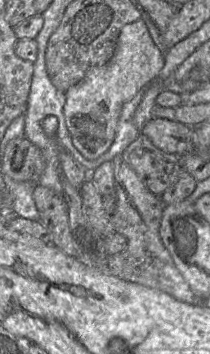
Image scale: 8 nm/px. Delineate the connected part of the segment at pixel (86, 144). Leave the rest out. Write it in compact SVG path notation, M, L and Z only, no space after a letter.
M141 18L125 25L119 34L116 49L111 60L103 66L93 67L76 85L66 92L63 108L66 127L73 146L86 158L97 159L111 147L123 105L131 100L140 90L144 90L155 80L165 63L164 54L153 42L145 21Z

